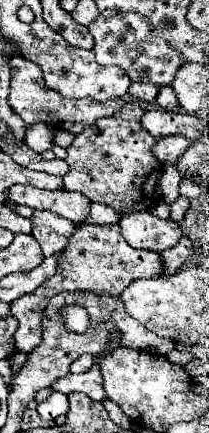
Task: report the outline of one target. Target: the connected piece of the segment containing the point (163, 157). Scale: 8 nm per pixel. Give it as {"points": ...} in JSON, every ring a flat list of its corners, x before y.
{"points":[[163,137,153,147,153,155,161,165,169,165,169,163,175,163,189,145,191,141,185,137]]}

